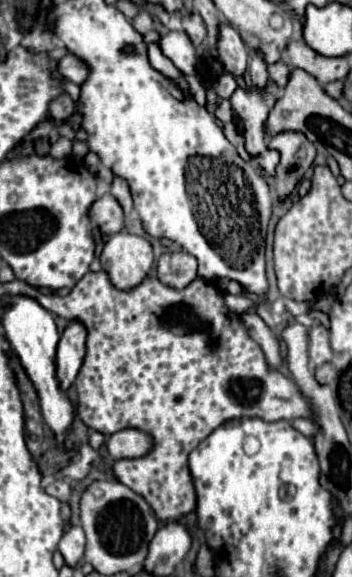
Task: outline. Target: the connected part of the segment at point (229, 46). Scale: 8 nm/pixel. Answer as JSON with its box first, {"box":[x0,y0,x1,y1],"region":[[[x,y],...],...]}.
{"box":[217,22,249,78],"region":[[[221,22],[221,30],[217,38],[217,60],[235,78],[243,78],[243,74],[247,72],[249,54],[245,50],[245,44],[239,32],[227,22]]]}

